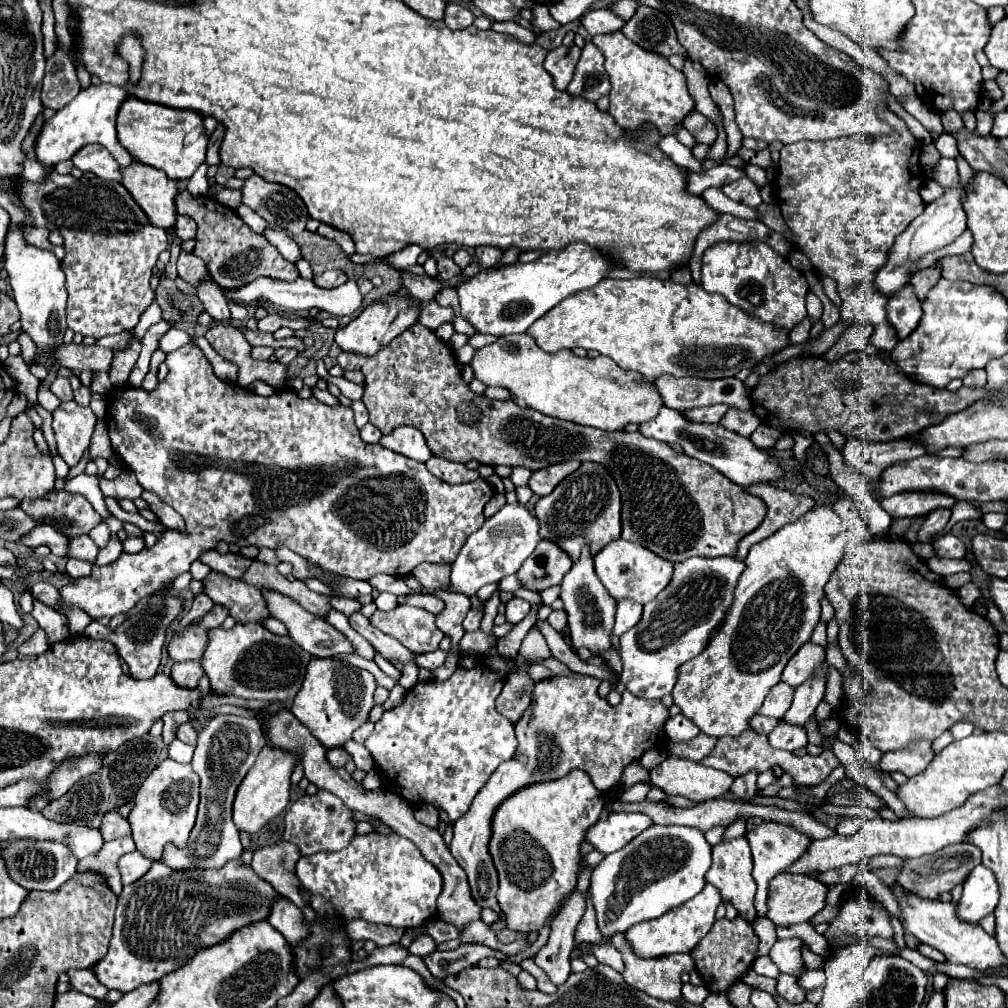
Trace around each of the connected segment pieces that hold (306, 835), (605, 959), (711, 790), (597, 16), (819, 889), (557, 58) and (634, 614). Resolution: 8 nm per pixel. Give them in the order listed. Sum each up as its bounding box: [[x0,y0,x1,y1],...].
[[284,790,358,856],[578,942,625,974],[650,756,734,802],[582,10,624,36],[768,872,828,924],[544,44,582,90],[614,600,642,640]]

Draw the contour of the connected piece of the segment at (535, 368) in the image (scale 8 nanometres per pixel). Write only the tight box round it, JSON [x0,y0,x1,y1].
[470,334,664,430]

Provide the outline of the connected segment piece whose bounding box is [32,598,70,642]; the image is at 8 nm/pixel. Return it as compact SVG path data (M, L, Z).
M34 598L34 610L32 610L32 616L34 616L36 622L40 624L40 628L46 630L50 642L58 642L58 640L70 636L68 626L60 626L60 622L62 622L60 614L58 614L56 610L52 610L50 606L42 604L38 598Z

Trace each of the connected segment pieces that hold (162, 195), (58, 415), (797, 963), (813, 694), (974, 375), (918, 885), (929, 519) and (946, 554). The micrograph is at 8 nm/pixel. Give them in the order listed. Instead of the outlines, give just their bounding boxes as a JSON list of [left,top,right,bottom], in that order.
[[120,160,180,228],[54,402,96,466],[769,938,804,976],[782,664,828,726],[962,369,987,388],[898,842,982,900],[918,510,950,542],[932,534,966,558]]

